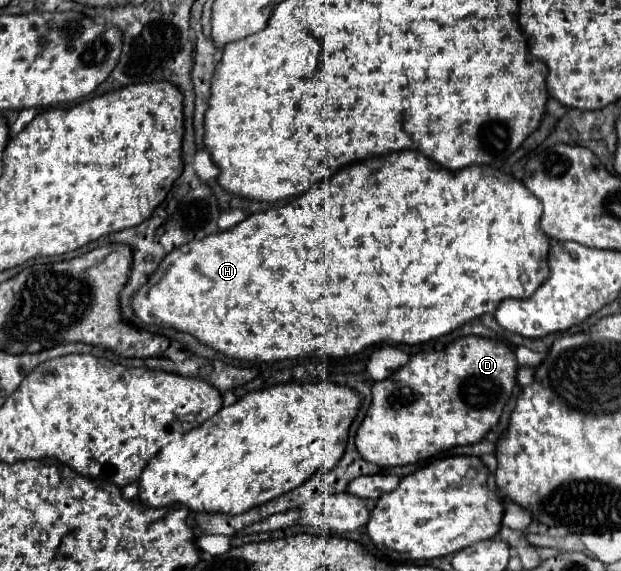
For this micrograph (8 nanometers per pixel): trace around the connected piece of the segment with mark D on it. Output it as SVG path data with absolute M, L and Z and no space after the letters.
M481 336L459 338L447 344L441 352L413 354L409 362L401 366L393 376L373 384L371 406L355 434L355 446L367 462L381 468L391 468L415 464L457 446L475 444L483 440L483 436L493 426L497 426L505 402L513 394L515 372L517 360L513 356L513 350L501 342L493 342Z

